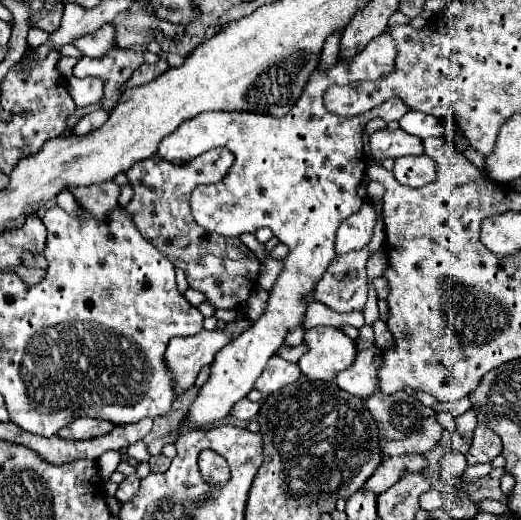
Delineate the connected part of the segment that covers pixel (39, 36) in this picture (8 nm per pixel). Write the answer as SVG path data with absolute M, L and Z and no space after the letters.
M29 29L29 35L27 35L27 43L29 47L37 47L37 45L45 45L49 41L49 35L41 29Z

